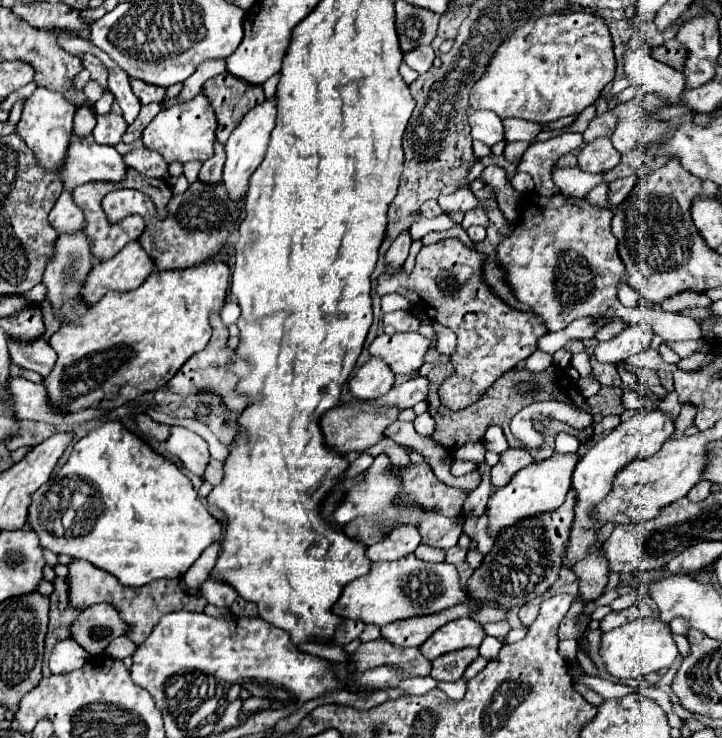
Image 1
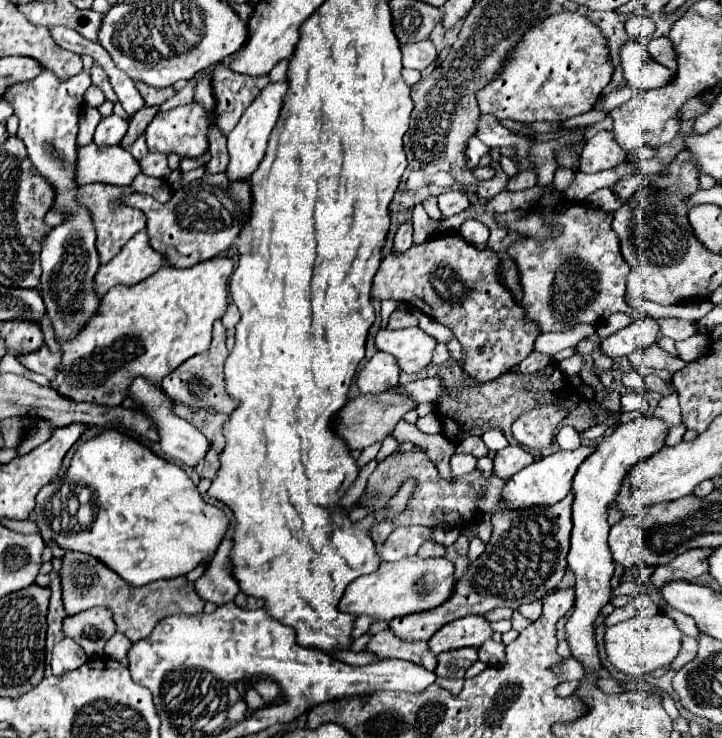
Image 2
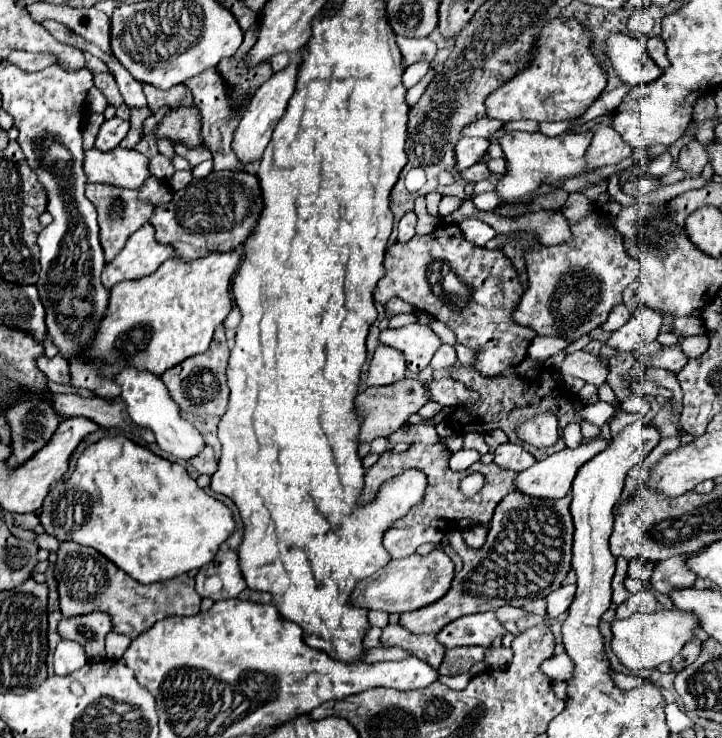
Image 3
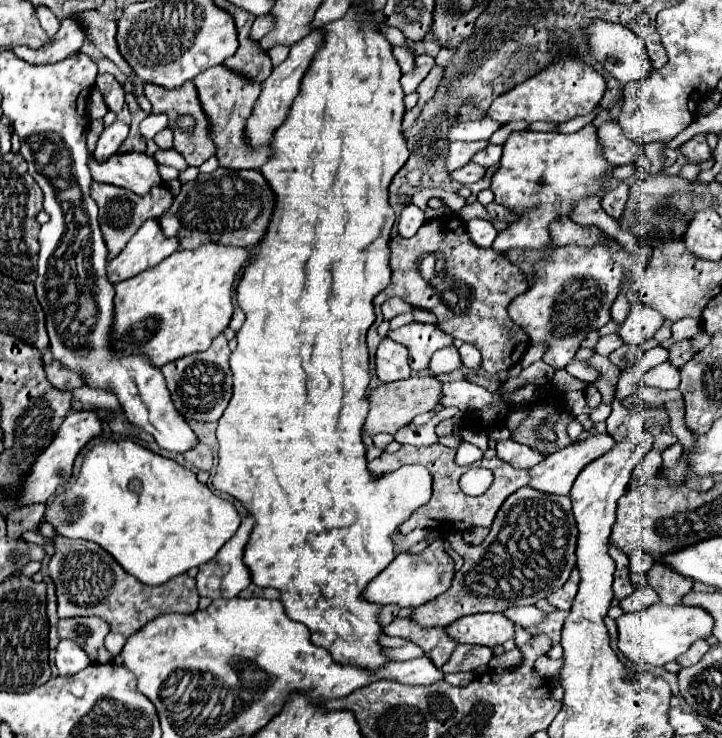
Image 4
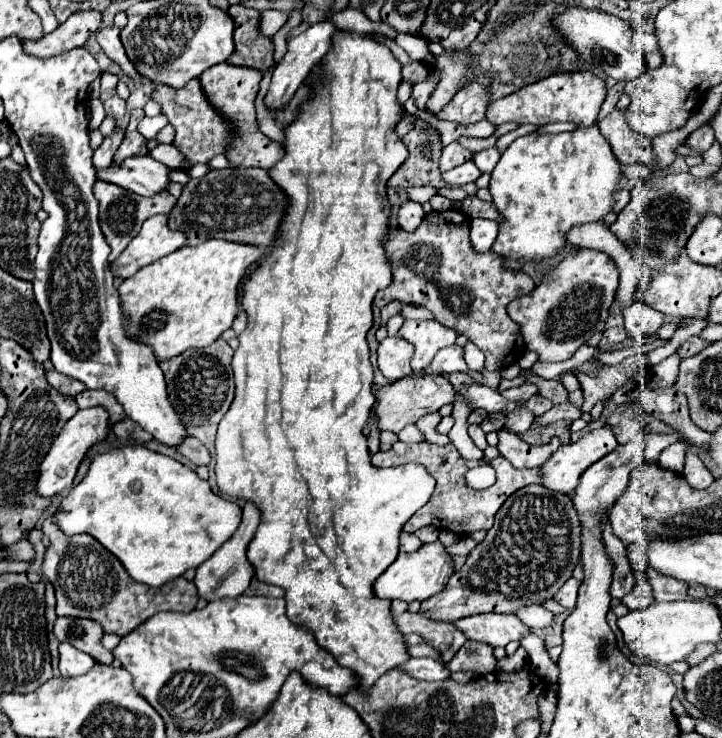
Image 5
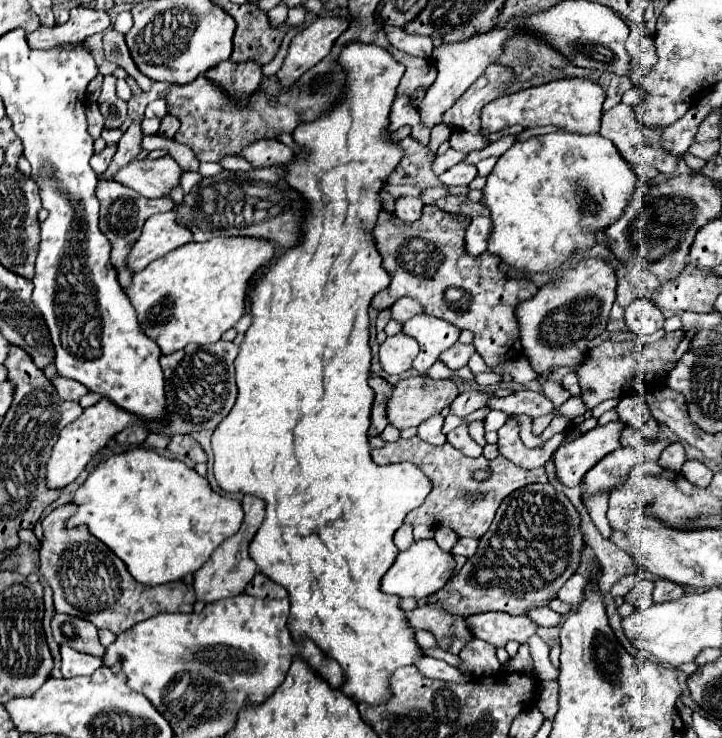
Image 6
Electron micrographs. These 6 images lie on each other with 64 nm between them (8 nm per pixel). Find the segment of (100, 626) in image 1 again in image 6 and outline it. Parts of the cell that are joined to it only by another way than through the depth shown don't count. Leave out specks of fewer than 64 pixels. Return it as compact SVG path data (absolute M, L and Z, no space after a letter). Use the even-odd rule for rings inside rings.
M54 614L52 634L58 644L68 644L78 652L86 652L98 658L104 658L106 654L106 648L98 642L98 628L84 618Z

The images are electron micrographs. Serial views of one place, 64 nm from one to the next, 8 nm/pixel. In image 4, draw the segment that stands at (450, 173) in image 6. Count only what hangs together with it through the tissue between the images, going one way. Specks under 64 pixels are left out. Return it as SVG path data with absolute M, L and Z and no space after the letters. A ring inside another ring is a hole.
M470 162L468 166L452 172L450 176L456 180L456 182L462 182L462 184L472 184L472 182L478 182L478 178L482 178L486 174L486 168L480 166L480 164L474 164Z

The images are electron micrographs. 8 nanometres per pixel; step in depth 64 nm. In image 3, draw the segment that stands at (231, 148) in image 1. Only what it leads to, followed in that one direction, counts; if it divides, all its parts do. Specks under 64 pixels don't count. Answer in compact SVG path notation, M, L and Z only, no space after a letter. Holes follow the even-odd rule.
M302 50L296 54L296 58L292 60L292 64L274 74L268 82L264 82L264 86L260 86L260 90L254 94L252 102L248 104L244 116L240 118L236 130L234 130L234 140L232 140L232 150L236 154L236 158L240 160L242 166L250 166L254 162L260 162L262 154L264 154L264 148L266 144L270 142L270 136L272 136L272 130L276 126L276 122L282 118L284 110L286 110L286 104L288 104L288 98L294 94L294 86L296 86L296 70L300 66L300 60L302 60Z

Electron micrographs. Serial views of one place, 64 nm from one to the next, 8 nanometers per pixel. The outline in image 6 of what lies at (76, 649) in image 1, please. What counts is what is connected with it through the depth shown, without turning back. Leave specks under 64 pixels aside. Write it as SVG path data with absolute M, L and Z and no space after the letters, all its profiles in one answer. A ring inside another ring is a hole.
M60 646L60 654L62 654L62 676L64 678L92 674L102 664L100 658L88 656L88 654L78 652L78 650L70 648L70 646Z

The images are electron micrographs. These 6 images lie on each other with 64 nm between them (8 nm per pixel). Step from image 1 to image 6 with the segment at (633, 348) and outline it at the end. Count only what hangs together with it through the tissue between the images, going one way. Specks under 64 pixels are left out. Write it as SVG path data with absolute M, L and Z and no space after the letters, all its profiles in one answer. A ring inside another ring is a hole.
M638 298L624 310L624 320L634 334L650 336L662 328L664 314L648 298Z

